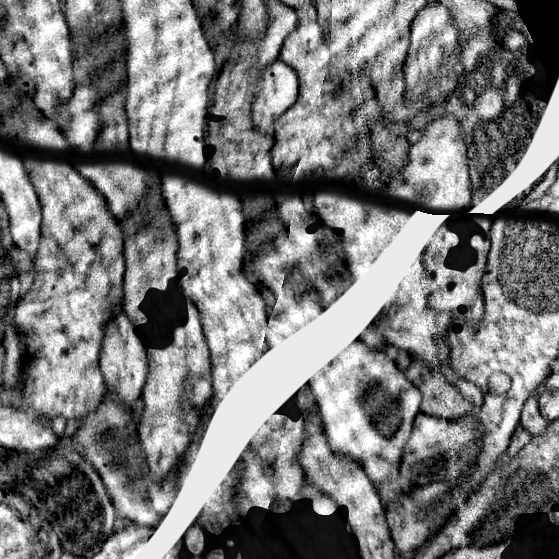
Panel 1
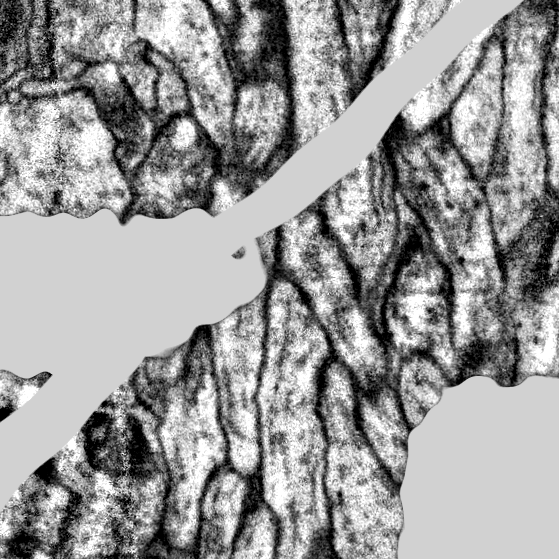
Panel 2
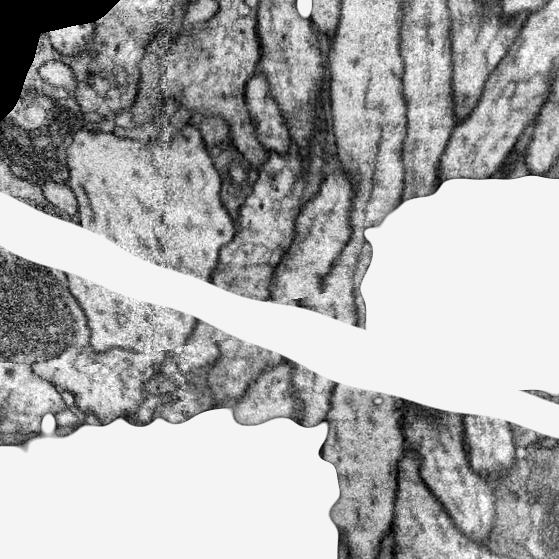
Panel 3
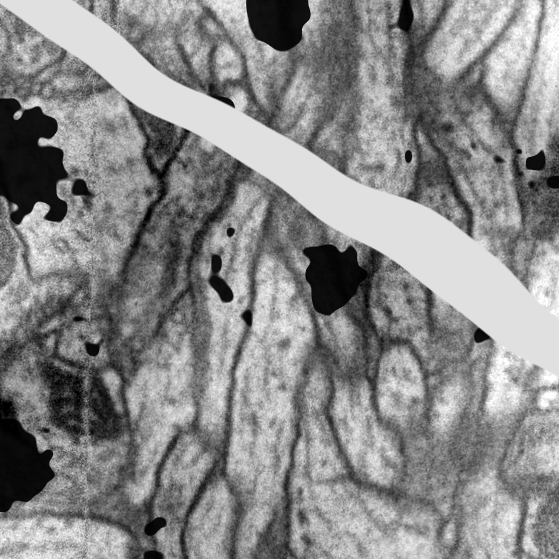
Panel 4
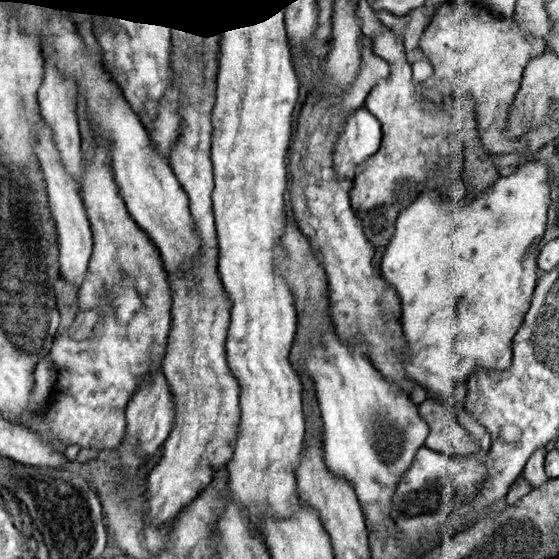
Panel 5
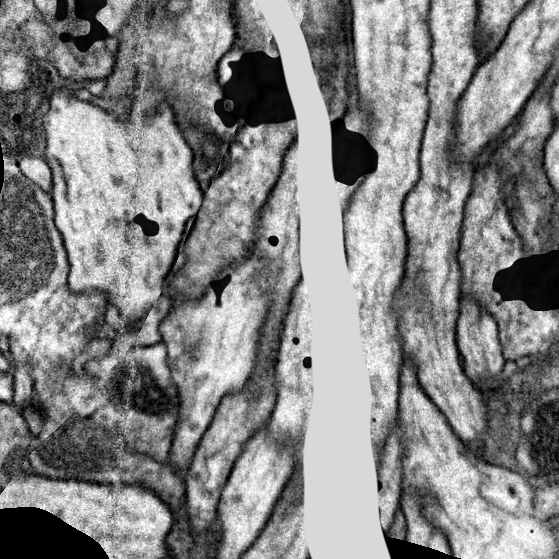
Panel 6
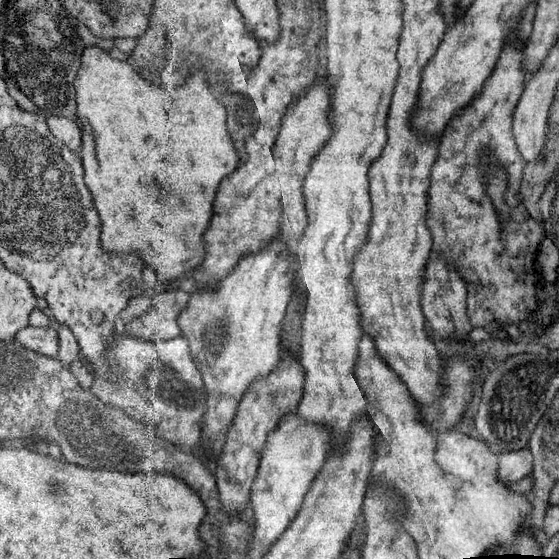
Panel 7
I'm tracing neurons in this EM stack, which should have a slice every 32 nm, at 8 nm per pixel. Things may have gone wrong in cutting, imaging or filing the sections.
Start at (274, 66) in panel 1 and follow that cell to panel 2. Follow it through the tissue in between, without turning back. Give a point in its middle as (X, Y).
(171, 91)

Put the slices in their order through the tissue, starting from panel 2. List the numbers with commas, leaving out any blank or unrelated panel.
2, 4, 3, 6, 7, 5, 1

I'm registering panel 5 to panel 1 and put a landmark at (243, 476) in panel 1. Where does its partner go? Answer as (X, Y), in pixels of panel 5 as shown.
(221, 515)

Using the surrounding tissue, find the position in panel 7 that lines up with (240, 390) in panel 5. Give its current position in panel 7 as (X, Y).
(353, 258)

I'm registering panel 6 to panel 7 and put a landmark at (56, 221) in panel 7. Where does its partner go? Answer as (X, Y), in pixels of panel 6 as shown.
(25, 263)

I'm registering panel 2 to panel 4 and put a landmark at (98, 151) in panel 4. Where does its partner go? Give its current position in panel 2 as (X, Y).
(65, 153)

